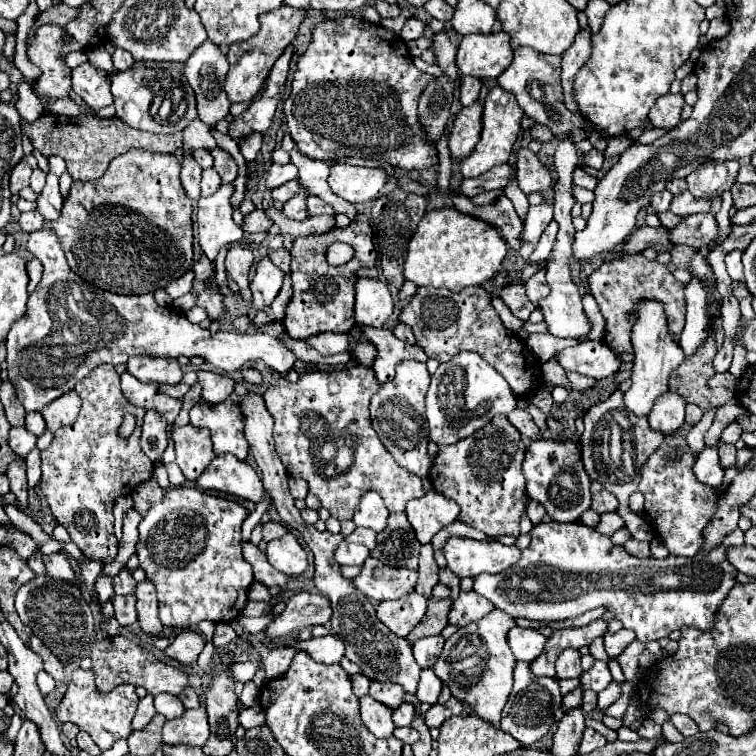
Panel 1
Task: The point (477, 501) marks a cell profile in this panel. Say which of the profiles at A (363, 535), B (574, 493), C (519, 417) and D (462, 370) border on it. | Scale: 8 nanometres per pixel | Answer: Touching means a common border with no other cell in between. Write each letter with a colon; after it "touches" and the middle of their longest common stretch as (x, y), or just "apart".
A: apart
B: touches (523, 475)
C: touches (513, 425)
D: touches (474, 432)

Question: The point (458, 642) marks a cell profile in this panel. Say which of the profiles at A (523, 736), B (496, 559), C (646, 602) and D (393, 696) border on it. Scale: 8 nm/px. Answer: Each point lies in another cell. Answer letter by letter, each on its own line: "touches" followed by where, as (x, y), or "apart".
A: touches (509, 694)
B: apart
C: touches (504, 612)
D: apart

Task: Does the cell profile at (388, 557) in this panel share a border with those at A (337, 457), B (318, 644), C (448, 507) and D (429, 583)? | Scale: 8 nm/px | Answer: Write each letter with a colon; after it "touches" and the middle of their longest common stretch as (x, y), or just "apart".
A: touches (396, 512)
B: apart
C: touches (412, 528)
D: touches (418, 557)

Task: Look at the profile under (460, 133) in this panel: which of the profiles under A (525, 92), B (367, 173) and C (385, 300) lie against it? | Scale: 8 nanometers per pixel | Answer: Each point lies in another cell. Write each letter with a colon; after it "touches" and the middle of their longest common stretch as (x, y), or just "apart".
A: apart
B: apart
C: apart

